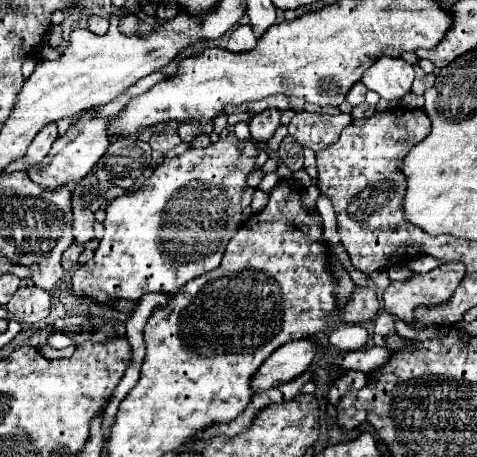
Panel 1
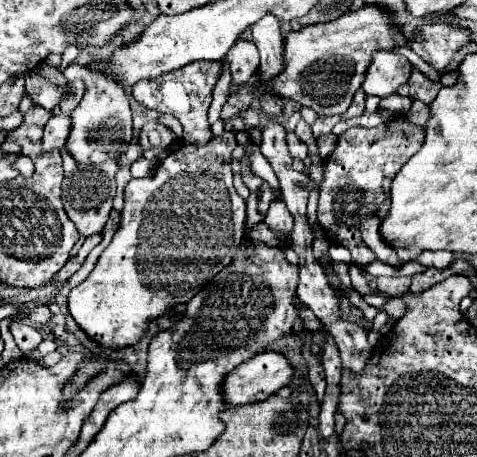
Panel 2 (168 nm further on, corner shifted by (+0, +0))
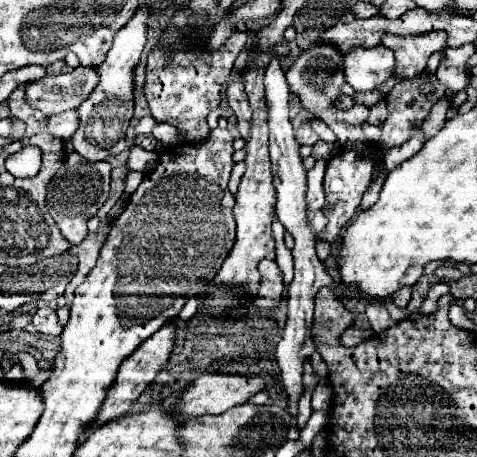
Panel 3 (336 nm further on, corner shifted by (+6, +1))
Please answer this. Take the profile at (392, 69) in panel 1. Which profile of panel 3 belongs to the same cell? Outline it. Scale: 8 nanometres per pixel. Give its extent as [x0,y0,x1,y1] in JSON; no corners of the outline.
[342,45,394,91]

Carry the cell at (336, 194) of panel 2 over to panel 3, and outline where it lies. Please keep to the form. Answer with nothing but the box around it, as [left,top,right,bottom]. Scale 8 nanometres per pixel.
[318,151,374,243]

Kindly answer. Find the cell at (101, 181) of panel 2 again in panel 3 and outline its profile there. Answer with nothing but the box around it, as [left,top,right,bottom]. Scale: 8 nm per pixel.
[46,153,112,245]

